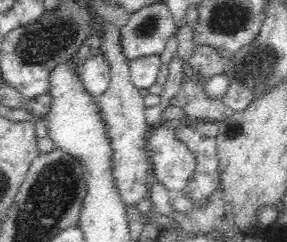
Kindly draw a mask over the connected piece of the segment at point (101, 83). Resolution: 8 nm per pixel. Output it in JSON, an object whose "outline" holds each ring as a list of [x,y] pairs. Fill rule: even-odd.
{"outline":[[[95,51],[93,56],[84,61],[79,75],[86,92],[93,98],[98,99],[105,94],[110,83],[110,66],[104,53]]]}

